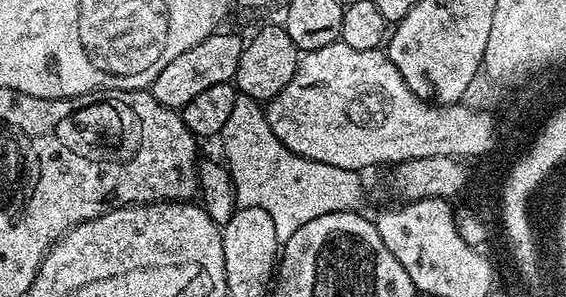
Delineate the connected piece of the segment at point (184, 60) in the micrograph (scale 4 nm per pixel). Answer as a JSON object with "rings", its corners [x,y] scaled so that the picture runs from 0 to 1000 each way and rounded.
{"rings":[[[383,101],[357,141],[350,141],[350,155],[336,155],[329,182],[314,182],[314,195],[307,195],[279,246],[265,306],[281,350],[322,370],[336,343],[343,343],[350,316],[364,316],[371,290],[410,283],[415,273],[420,195],[428,195],[433,138],[396,104]]]}

